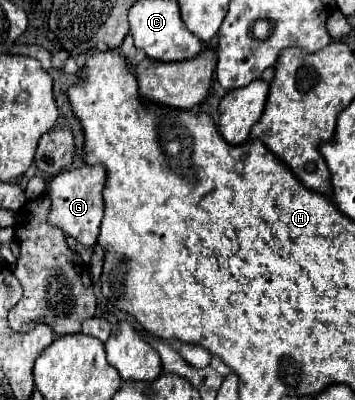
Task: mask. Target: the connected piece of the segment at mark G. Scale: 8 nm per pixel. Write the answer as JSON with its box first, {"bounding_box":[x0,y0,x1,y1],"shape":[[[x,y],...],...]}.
{"bounding_box":[47,166,105,246],"shape":[[[81,166],[73,170],[63,170],[47,180],[47,196],[51,198],[51,210],[47,214],[47,222],[53,228],[63,230],[73,236],[83,246],[93,246],[99,236],[99,226],[103,218],[103,196],[101,190],[105,186],[103,166]]]}

